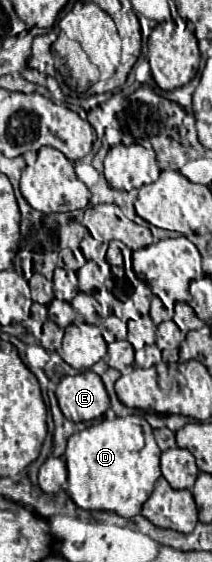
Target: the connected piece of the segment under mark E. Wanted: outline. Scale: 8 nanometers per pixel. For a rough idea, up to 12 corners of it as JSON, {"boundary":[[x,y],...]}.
{"boundary":[[91,369],[63,377],[55,395],[75,423],[109,409],[103,381]]}

